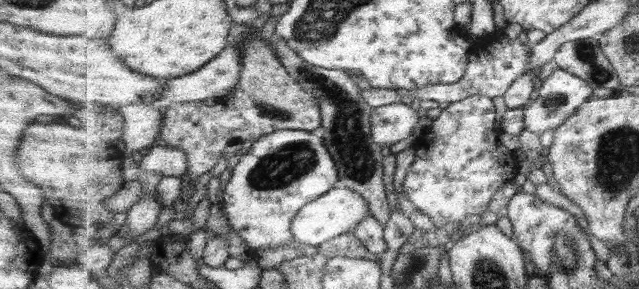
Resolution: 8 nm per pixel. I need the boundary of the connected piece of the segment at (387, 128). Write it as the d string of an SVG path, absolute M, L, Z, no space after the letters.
M405 103L379 106L373 110L371 123L375 143L390 148L413 134L419 113Z

